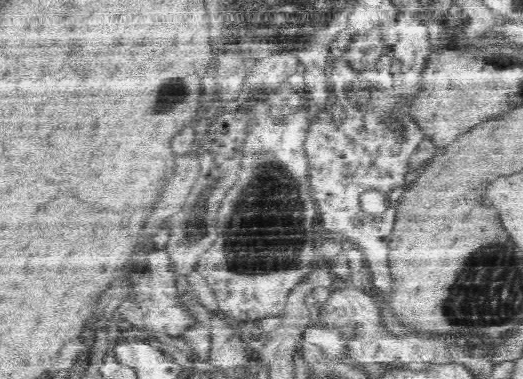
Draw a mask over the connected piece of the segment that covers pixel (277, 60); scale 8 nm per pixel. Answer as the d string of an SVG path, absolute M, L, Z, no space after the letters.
M272 53L267 58L259 60L253 73L247 77L245 87L263 87L274 89L289 80L289 75L295 73L299 65L299 57L295 53Z

